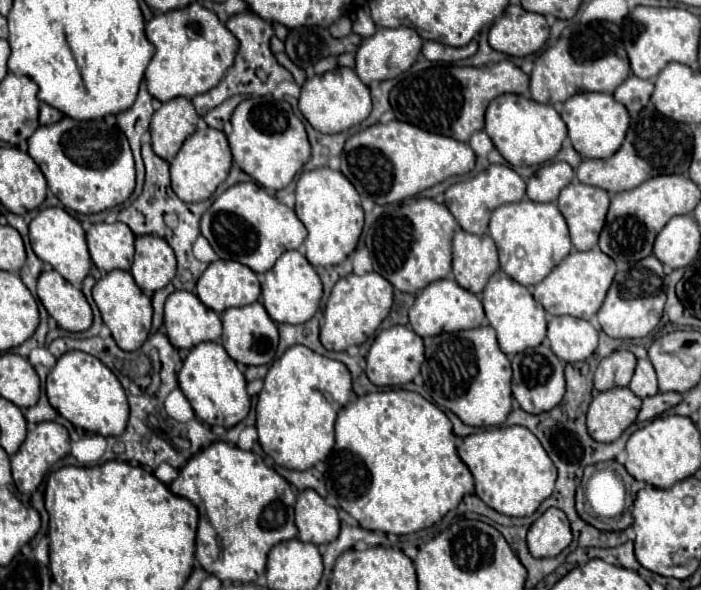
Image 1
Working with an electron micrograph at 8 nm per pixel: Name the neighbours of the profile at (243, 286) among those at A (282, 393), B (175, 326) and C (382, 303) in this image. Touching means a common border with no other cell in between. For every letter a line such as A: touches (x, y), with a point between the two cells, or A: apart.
A: apart
B: touches (205, 305)
C: apart

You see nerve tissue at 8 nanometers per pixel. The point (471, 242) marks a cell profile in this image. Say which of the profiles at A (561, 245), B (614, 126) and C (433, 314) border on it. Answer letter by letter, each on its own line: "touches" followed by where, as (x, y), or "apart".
A: touches (496, 248)
B: apart
C: touches (464, 287)

